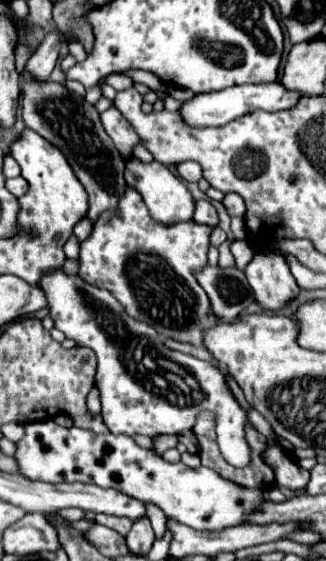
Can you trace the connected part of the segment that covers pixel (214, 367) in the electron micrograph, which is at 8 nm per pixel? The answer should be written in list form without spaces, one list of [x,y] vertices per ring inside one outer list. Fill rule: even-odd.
[[[55,270],[55,274],[43,278],[41,282],[43,292],[47,294],[47,304],[49,304],[49,316],[55,322],[55,328],[61,330],[67,338],[74,340],[79,346],[89,346],[97,354],[97,376],[95,376],[95,386],[99,388],[99,398],[101,398],[101,416],[107,422],[109,428],[115,428],[111,432],[115,434],[145,434],[149,438],[155,438],[159,434],[181,434],[183,430],[193,430],[197,416],[205,410],[213,412],[215,416],[215,426],[217,426],[217,444],[221,448],[223,458],[235,467],[245,467],[250,462],[250,448],[245,440],[245,426],[247,426],[247,416],[245,410],[239,406],[235,396],[231,394],[227,386],[227,374],[221,370],[219,364],[199,360],[195,356],[185,356],[181,352],[169,350],[163,342],[159,340],[157,332],[145,322],[135,322],[133,318],[127,316],[123,306],[103,288],[95,288],[79,280],[77,276],[67,276],[63,270]],[[145,354],[153,356],[159,368],[145,368],[143,358]]]

